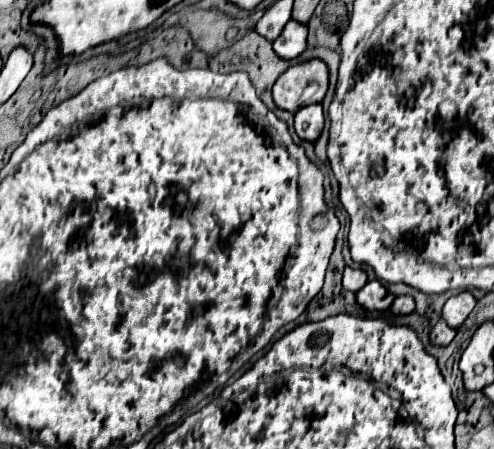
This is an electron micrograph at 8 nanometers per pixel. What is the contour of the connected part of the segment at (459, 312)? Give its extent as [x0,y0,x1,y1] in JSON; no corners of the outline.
[443,291,477,329]

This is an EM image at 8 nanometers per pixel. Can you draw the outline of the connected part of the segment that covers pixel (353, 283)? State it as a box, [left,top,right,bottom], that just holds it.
[343,267,367,293]

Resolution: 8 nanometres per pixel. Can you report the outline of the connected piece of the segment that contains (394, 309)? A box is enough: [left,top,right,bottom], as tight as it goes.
[391,295,415,315]

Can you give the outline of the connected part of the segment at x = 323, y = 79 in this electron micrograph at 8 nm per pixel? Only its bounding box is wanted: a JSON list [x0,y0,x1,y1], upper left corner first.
[273,59,329,113]

